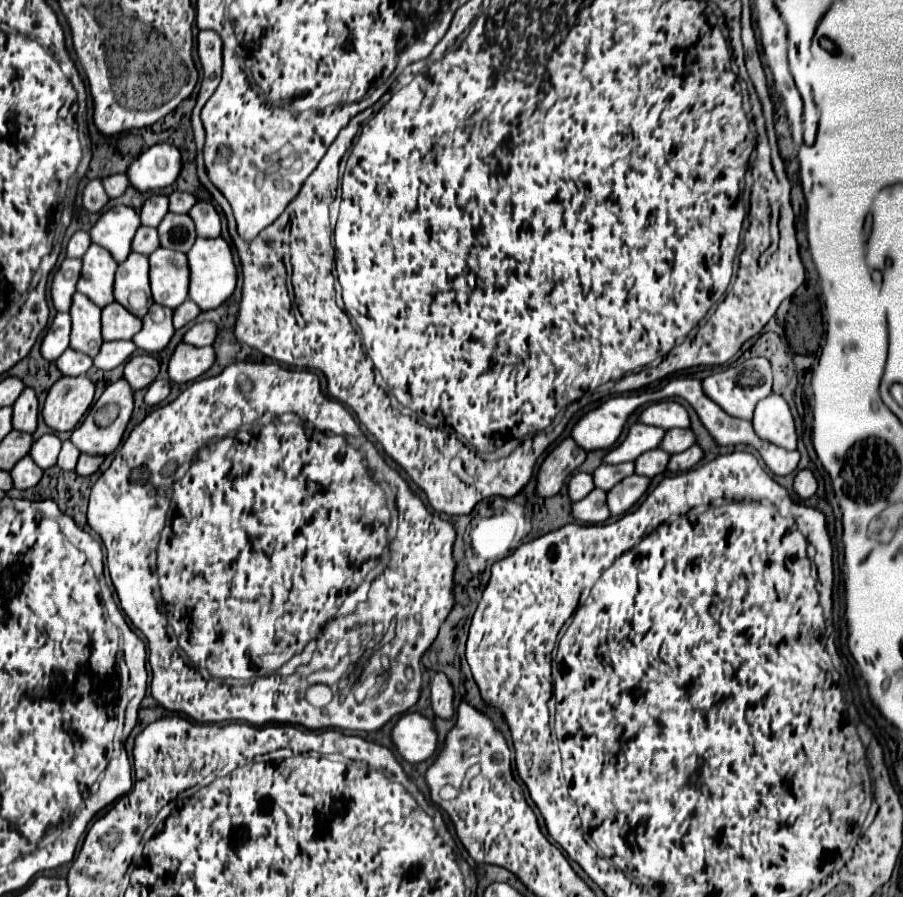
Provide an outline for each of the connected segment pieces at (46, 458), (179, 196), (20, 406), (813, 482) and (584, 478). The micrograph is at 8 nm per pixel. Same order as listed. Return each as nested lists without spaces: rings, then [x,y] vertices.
[[[44,434],[42,438],[38,438],[32,446],[30,458],[40,466],[40,468],[50,468],[56,464],[58,460],[58,452],[60,452],[60,438],[56,434]]]
[[[172,192],[170,194],[170,212],[176,212],[176,214],[186,214],[194,204],[196,204],[196,196],[188,194],[188,192]]]
[[[24,388],[20,394],[20,400],[16,400],[14,408],[14,418],[12,424],[20,432],[36,432],[38,428],[38,398],[32,388]]]
[[[800,470],[798,476],[794,478],[794,492],[796,492],[802,500],[806,500],[806,498],[814,496],[816,490],[818,490],[818,480],[816,480],[816,476],[814,476],[810,470]]]
[[[578,472],[570,478],[568,482],[568,494],[572,498],[572,502],[578,502],[582,498],[586,498],[592,490],[594,490],[594,480],[592,480],[592,474],[586,474],[586,472]]]

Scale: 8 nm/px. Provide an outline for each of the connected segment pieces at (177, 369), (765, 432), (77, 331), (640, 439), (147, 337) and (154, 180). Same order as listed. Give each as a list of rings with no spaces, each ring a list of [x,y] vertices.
[[[182,342],[178,344],[178,348],[170,358],[168,374],[172,382],[190,382],[208,372],[214,362],[216,362],[216,352],[212,346],[196,348],[192,344]]]
[[[772,394],[760,400],[760,406],[756,406],[752,424],[756,434],[762,440],[778,444],[786,450],[796,450],[798,436],[796,436],[792,410],[782,396]]]
[[[76,292],[70,316],[72,316],[70,348],[80,350],[94,358],[100,352],[100,346],[104,342],[102,332],[100,332],[102,308],[96,306],[88,296]]]
[[[638,422],[628,430],[626,438],[622,442],[618,442],[618,446],[614,446],[604,456],[604,462],[606,464],[622,464],[622,462],[636,460],[640,454],[644,454],[648,450],[656,450],[660,446],[664,434],[666,434],[664,428],[656,428],[656,426]]]
[[[154,304],[148,312],[148,316],[144,316],[144,328],[132,338],[140,350],[150,352],[150,354],[158,354],[162,352],[168,342],[174,336],[174,326],[172,326],[172,312],[170,308],[162,308],[160,304]]]
[[[156,144],[144,150],[130,166],[130,184],[140,190],[160,190],[172,186],[182,170],[182,154],[172,144]]]

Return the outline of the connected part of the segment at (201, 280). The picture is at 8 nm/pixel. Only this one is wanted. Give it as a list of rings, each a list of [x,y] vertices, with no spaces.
[[[198,238],[192,250],[188,252],[192,284],[190,284],[190,298],[200,304],[202,310],[212,310],[224,304],[236,290],[238,270],[234,264],[232,248],[224,238]]]

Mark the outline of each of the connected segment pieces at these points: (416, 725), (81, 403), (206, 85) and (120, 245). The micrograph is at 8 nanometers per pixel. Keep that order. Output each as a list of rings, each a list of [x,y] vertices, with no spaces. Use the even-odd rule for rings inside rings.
[[[418,712],[404,714],[398,720],[392,730],[392,740],[398,754],[412,764],[426,762],[428,758],[436,756],[438,750],[438,732],[432,720]]]
[[[82,374],[76,378],[60,378],[48,392],[42,410],[44,422],[58,432],[70,432],[78,426],[94,400],[94,382]]]
[[[202,30],[198,34],[198,54],[200,54],[200,62],[204,68],[204,80],[202,80],[198,102],[196,102],[194,116],[192,116],[194,126],[200,124],[198,122],[200,110],[208,102],[208,98],[214,94],[222,78],[222,38],[214,30]]]
[[[114,206],[100,216],[92,226],[92,242],[108,248],[118,262],[124,262],[132,252],[132,238],[142,226],[140,214],[132,206]]]

